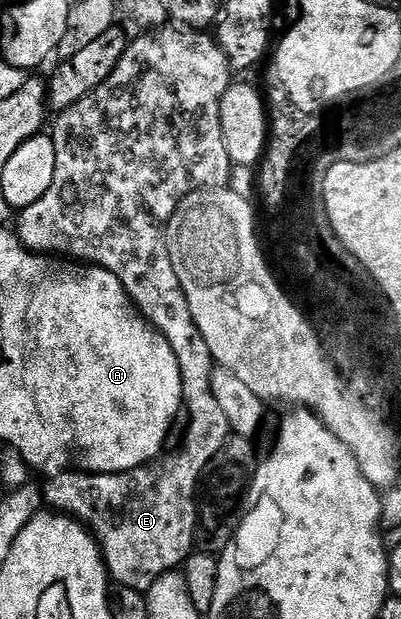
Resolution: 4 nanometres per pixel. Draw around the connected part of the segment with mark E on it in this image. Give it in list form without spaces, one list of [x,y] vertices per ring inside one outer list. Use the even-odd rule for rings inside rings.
[[[164,25],[151,32],[153,32],[152,35],[139,35],[136,39],[134,36],[128,42],[127,52],[121,57],[121,61],[115,66],[111,76],[93,93],[89,93],[81,101],[77,101],[77,105],[73,105],[56,118],[59,120],[55,123],[55,131],[53,130],[56,145],[56,173],[53,175],[53,183],[49,189],[45,190],[45,195],[40,200],[20,210],[17,215],[17,219],[19,217],[17,234],[20,243],[27,250],[36,253],[50,253],[55,257],[70,257],[72,260],[82,261],[87,265],[103,267],[118,277],[123,288],[127,290],[127,294],[131,296],[131,301],[135,304],[138,314],[142,315],[155,330],[162,333],[165,341],[169,341],[169,345],[177,357],[177,365],[181,369],[183,407],[188,423],[187,432],[184,433],[183,440],[180,441],[176,451],[168,450],[159,458],[152,459],[150,463],[141,465],[132,471],[121,471],[118,475],[84,473],[78,469],[62,471],[60,475],[50,476],[46,480],[47,487],[45,483],[42,488],[43,498],[48,508],[69,515],[72,519],[78,519],[94,535],[95,542],[99,544],[99,549],[103,553],[103,561],[107,564],[108,576],[115,583],[124,583],[129,585],[129,589],[137,589],[144,593],[149,590],[153,580],[161,577],[166,571],[182,568],[183,562],[186,561],[196,546],[195,520],[197,518],[199,478],[205,465],[209,465],[209,461],[213,461],[217,449],[221,449],[221,445],[225,445],[229,438],[223,431],[225,412],[221,409],[221,405],[217,405],[217,397],[213,397],[213,373],[217,364],[215,358],[209,353],[209,345],[205,345],[205,337],[201,337],[201,329],[197,329],[197,325],[193,321],[193,313],[189,313],[189,301],[185,301],[185,293],[177,281],[177,273],[173,273],[173,261],[167,252],[165,228],[167,222],[173,217],[177,205],[185,196],[194,191],[204,191],[206,187],[227,187],[230,184],[231,171],[233,172],[229,149],[225,149],[225,137],[221,129],[221,109],[219,108],[223,94],[233,82],[233,68],[227,59],[227,54],[219,48],[219,42],[203,29],[182,25]]]

